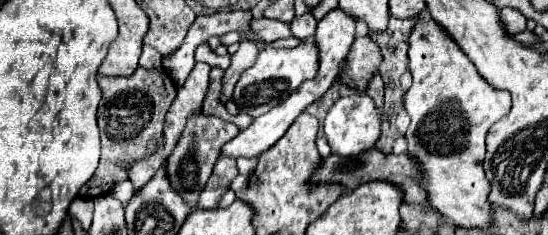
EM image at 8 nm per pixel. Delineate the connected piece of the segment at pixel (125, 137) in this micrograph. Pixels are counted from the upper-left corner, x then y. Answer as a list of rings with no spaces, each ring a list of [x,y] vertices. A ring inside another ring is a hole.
[[[138,67],[130,77],[102,77],[98,75],[98,85],[102,89],[102,101],[98,107],[98,127],[102,139],[102,157],[94,177],[82,187],[80,197],[100,197],[106,195],[116,183],[128,179],[126,165],[134,159],[146,155],[146,143],[152,137],[162,135],[164,117],[168,107],[176,97],[176,85],[170,75],[160,69]]]

